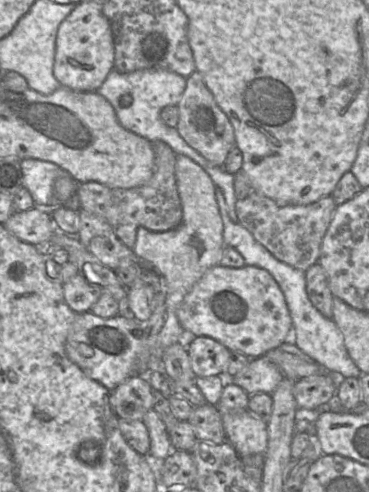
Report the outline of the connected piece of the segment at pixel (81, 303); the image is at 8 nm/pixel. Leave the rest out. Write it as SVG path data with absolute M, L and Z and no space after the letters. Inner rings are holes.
M80 273L68 279L62 286L65 301L75 313L91 311L103 292L100 285L89 282Z

